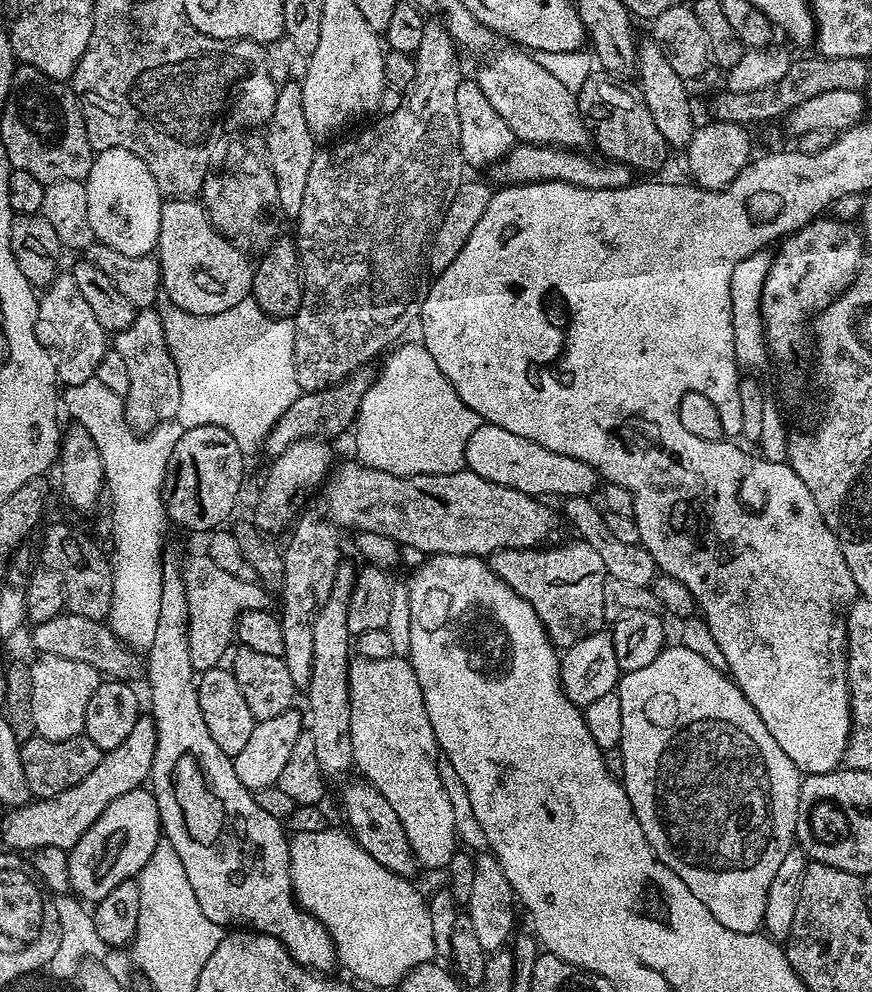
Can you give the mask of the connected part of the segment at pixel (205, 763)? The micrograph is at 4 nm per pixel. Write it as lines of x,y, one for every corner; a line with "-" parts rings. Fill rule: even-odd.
165,551
162,556
162,567
164,570
164,581
162,582
162,611
158,613
158,627
154,633
154,642
146,650
148,664
146,660
146,672
148,668
148,696
152,699
152,709
150,715
156,724
156,749
154,750
154,762
152,763
152,775
150,777
150,791
158,802
160,811
160,826
167,842
172,844
177,851
178,858
181,859
182,866
185,867
186,877
193,886
195,897
202,908
202,914
214,923
223,926
235,926
240,930
251,930
253,932
264,932
267,936
278,938
284,943
284,949
301,964
303,968
311,968
313,972
321,974
331,973
332,967
337,967
336,945
333,944
330,934
312,916
312,913
304,911
296,902
296,895
292,893
292,879
290,878
290,843
289,833
281,821
274,819
262,807
258,806
253,793
242,782
238,782
238,774
232,765
233,757
222,754
218,746
214,743
214,738
210,738
210,730
206,730
206,721
202,719
202,706
198,706
198,694
196,685
198,683
197,673
192,670
190,662
190,646
188,645
188,603
186,602
186,586
182,575
182,556
176,552

